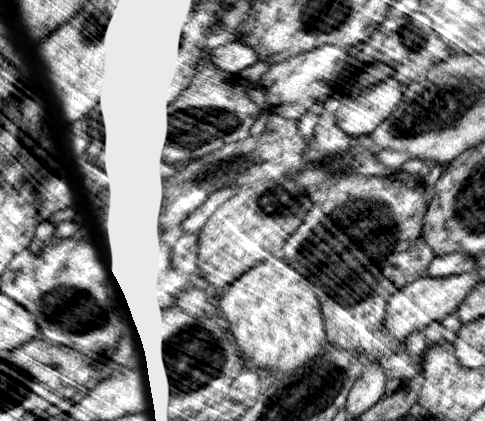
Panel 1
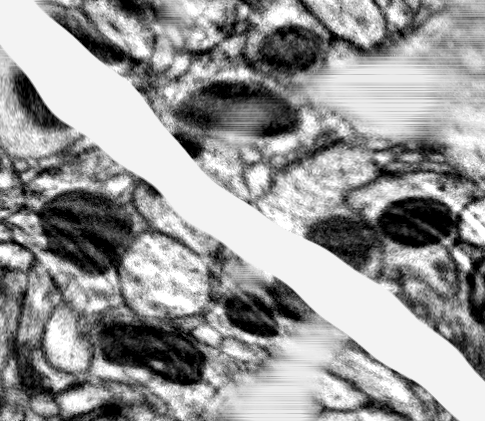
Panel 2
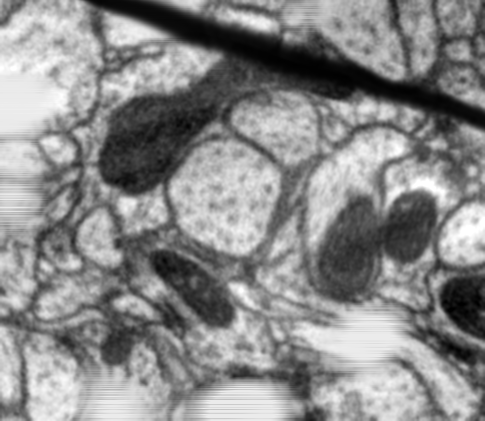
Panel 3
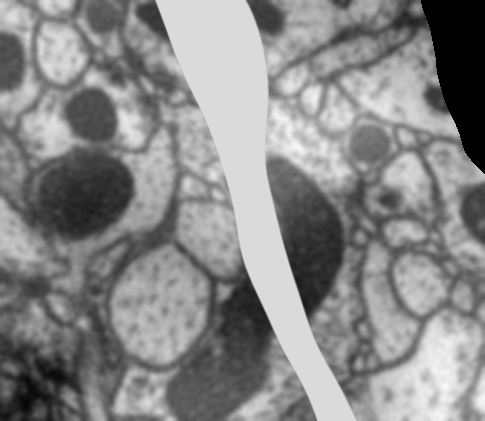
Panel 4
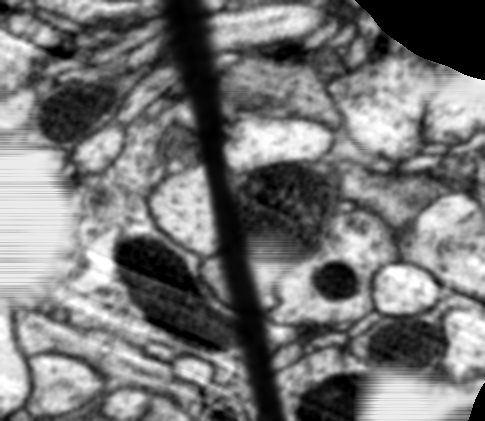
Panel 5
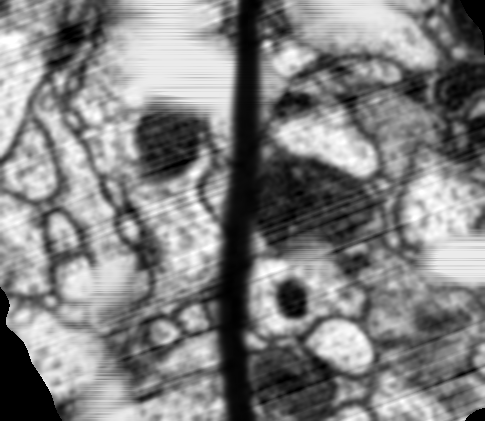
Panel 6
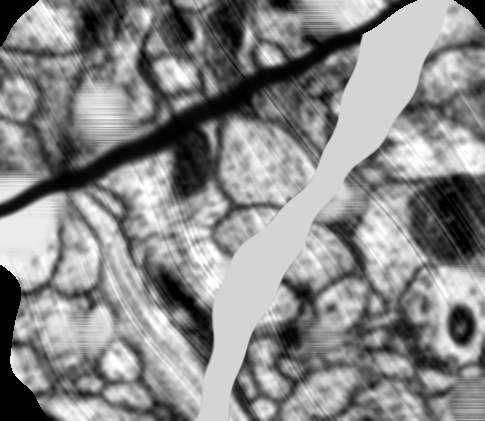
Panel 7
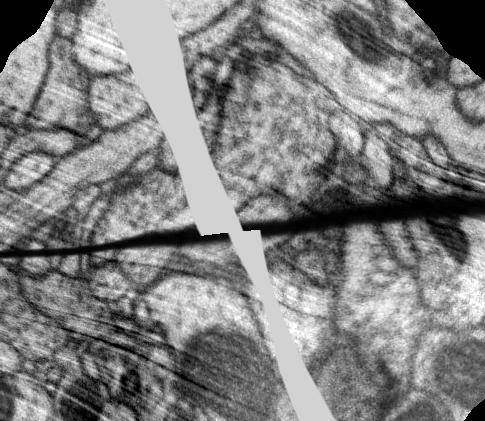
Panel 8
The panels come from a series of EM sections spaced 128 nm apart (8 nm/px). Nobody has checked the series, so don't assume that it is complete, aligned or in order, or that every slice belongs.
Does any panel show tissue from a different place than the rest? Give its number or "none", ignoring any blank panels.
none

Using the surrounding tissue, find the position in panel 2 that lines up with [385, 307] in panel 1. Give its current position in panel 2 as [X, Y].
[47, 261]

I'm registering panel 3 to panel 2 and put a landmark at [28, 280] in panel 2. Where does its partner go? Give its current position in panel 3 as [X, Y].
[64, 200]

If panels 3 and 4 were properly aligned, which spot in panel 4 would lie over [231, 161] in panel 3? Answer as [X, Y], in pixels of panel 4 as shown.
[185, 300]

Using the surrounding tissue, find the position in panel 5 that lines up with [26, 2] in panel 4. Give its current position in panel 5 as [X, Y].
[461, 289]

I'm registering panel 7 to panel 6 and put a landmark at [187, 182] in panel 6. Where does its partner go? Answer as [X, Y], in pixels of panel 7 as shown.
[197, 223]

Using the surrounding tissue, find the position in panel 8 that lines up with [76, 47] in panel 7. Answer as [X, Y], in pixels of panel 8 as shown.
[391, 35]

